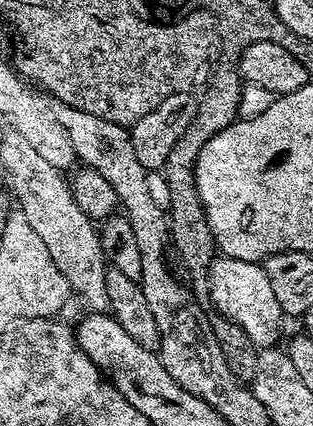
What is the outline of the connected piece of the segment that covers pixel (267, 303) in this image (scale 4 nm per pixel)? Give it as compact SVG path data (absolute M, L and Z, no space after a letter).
M221 255L210 262L208 269L207 281L212 308L239 325L256 348L276 346L285 329L287 316L270 286L266 268L258 262Z

